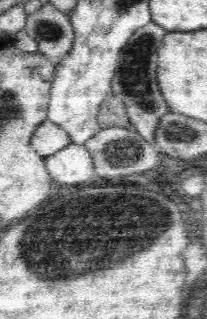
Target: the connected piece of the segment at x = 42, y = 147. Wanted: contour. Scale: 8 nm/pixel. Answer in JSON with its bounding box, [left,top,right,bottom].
[30,119,70,159]

